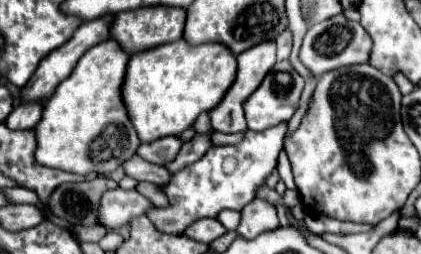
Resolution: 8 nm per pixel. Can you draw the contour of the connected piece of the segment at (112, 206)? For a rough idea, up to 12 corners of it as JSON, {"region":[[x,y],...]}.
{"region":[[110,189],[100,197],[100,225],[116,229],[152,207],[138,191]]}

